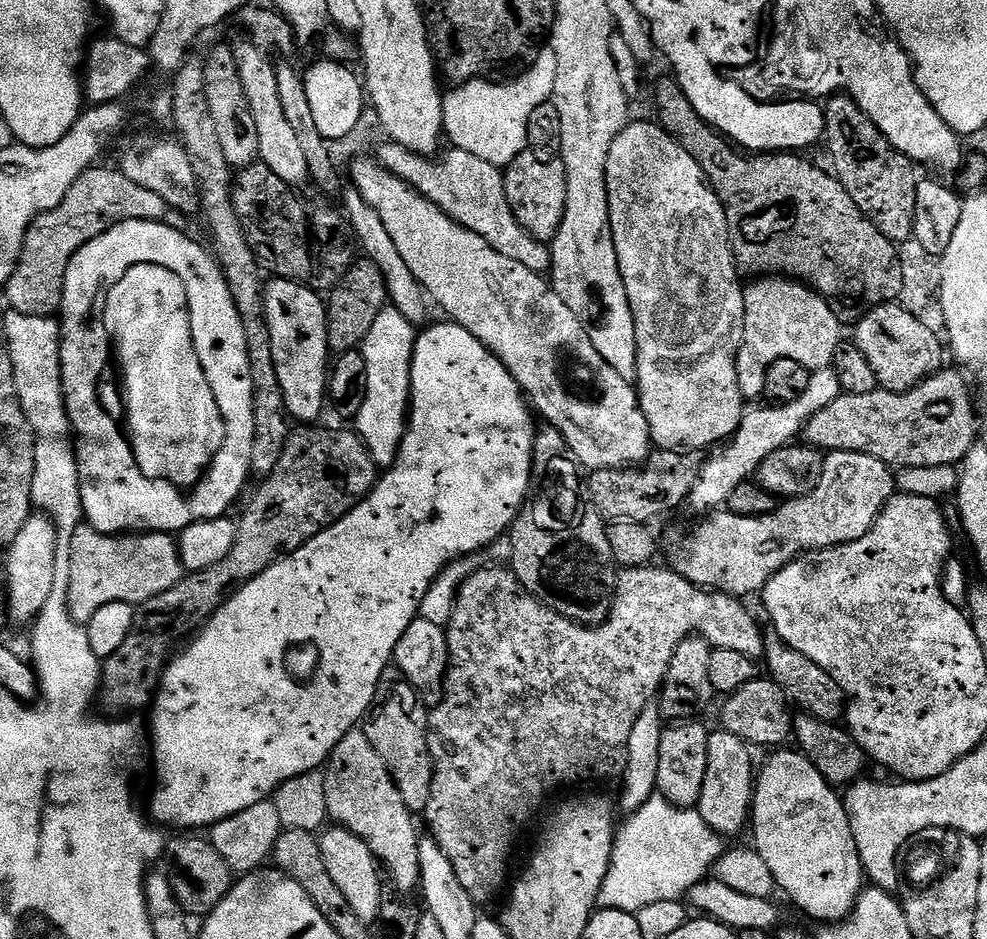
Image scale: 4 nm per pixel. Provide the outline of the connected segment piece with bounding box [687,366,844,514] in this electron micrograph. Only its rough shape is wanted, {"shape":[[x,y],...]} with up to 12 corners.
{"shape":[[829,366],[794,402],[747,411],[687,503],[723,509],[734,486],[791,445],[843,392]]}

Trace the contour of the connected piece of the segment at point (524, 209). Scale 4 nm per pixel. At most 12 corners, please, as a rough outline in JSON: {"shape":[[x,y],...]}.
{"shape":[[525,151],[504,169],[514,218],[550,242],[566,214],[566,166]]}

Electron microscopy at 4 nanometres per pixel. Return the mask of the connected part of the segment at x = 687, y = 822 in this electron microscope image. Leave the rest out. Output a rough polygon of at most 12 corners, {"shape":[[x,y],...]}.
{"shape":[[651,796],[619,825],[597,905],[683,901],[726,851]]}

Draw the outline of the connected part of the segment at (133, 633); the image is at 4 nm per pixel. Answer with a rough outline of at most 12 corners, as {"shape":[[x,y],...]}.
{"shape":[[304,426],[234,547],[136,608],[101,713],[147,709],[168,661],[239,585],[358,506],[355,431]]}

